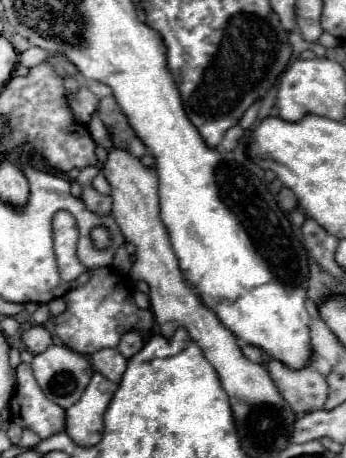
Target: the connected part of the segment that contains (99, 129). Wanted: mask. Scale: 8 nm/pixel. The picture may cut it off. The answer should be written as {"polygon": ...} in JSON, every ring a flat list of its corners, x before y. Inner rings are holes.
{"polygon":[[95,113,95,115,91,117,91,121,89,121,89,131,91,131,91,137,93,137,105,151,111,151,111,149,113,149,111,137,109,137,107,129,103,127,103,123,101,123,101,119,99,119,97,113]]}

